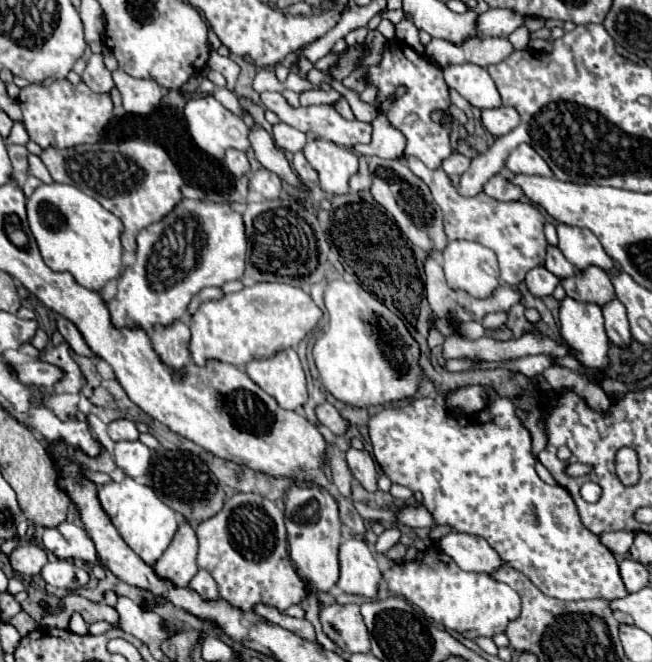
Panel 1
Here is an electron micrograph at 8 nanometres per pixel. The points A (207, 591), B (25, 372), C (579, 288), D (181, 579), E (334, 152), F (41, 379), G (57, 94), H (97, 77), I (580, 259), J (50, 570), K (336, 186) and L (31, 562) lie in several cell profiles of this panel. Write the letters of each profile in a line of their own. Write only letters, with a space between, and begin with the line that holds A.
A
B F
C
D
E K
G
H
I
J
L

